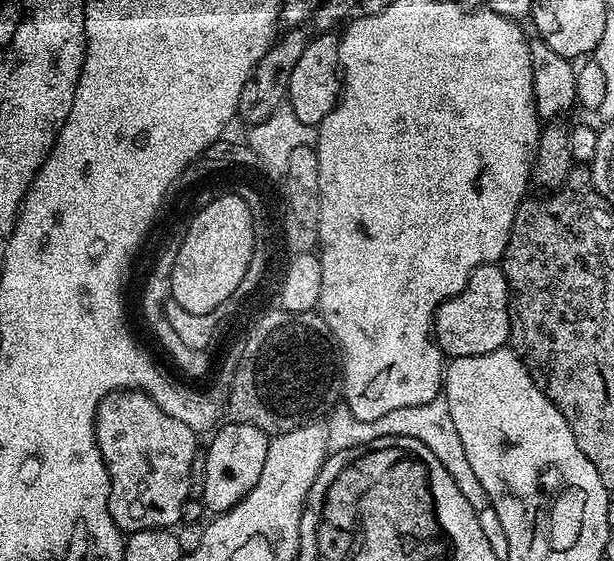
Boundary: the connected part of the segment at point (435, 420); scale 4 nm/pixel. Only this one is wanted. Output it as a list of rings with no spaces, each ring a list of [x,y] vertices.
[[[443,395],[435,396],[430,402],[418,406],[390,410],[390,414],[382,414],[382,418],[373,420],[359,420],[353,412],[347,410],[333,411],[330,419],[332,421],[327,421],[326,424],[329,441],[336,442],[339,436],[352,436],[346,440],[349,448],[358,446],[362,440],[363,442],[374,442],[383,436],[414,438],[418,442],[430,446],[430,450],[434,450],[434,458],[438,458],[438,462],[442,462],[442,466],[446,466],[446,470],[450,470],[450,476],[454,478],[454,482],[458,482],[458,490],[462,490],[466,502],[470,502],[470,506],[474,506],[476,513],[479,514],[482,510],[489,508],[486,490],[483,488],[482,482],[478,482],[478,477],[474,474],[469,459],[466,458],[466,449],[462,446],[462,438],[458,438],[458,430],[454,430],[454,418],[450,418],[450,406]]]

